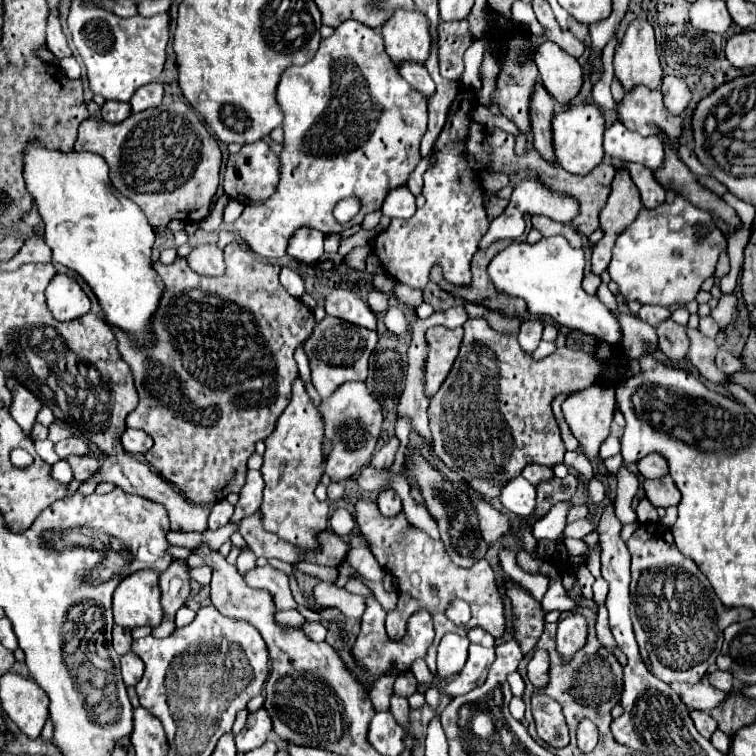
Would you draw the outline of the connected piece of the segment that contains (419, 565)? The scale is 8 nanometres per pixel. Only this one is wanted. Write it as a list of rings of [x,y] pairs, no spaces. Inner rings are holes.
[[[358,499],[358,503],[354,505],[354,519],[360,527],[362,537],[366,539],[374,557],[378,559],[378,563],[398,579],[398,589],[396,589],[398,591],[398,605],[388,613],[388,619],[386,619],[388,637],[394,641],[400,641],[400,637],[406,631],[408,617],[414,611],[426,609],[432,615],[436,637],[426,653],[428,669],[434,675],[430,685],[438,685],[438,681],[440,681],[436,677],[436,647],[438,647],[444,633],[448,633],[448,631],[468,633],[468,625],[470,625],[470,629],[472,627],[486,629],[496,639],[502,637],[502,633],[504,633],[504,603],[502,603],[500,591],[496,587],[494,571],[490,569],[486,559],[480,559],[470,569],[454,565],[450,561],[450,555],[446,553],[442,541],[436,541],[428,533],[424,533],[422,529],[414,527],[406,519],[404,513],[398,513],[396,517],[384,517],[378,511],[378,505],[374,501],[368,501],[368,499]],[[454,599],[464,599],[472,609],[472,617],[466,625],[456,625],[446,617],[446,607]]]

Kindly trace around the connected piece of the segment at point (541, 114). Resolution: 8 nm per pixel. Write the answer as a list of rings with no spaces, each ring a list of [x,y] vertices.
[[[536,83],[534,97],[530,101],[530,119],[534,131],[534,147],[548,163],[558,163],[556,153],[552,153],[552,117],[556,101],[548,95],[542,83]]]

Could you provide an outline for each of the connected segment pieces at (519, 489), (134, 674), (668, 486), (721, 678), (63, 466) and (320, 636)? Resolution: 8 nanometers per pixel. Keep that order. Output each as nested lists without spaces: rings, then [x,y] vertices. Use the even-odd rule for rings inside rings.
[[[518,475],[504,485],[498,499],[506,509],[514,511],[518,517],[530,517],[536,507],[536,489],[530,481]]]
[[[126,653],[120,657],[122,679],[126,685],[136,685],[144,673],[144,663],[136,653]]]
[[[664,475],[660,479],[646,479],[644,491],[654,507],[670,507],[680,503],[680,491],[670,475]]]
[[[714,671],[708,679],[716,689],[726,691],[726,693],[732,691],[732,687],[734,687],[734,677],[732,677],[732,673],[726,673],[726,671]]]
[[[58,461],[54,467],[52,467],[52,477],[56,481],[62,481],[62,483],[70,483],[72,481],[72,471],[70,471],[70,465],[66,461]]]
[[[302,623],[300,627],[296,627],[296,629],[300,629],[308,639],[312,639],[314,643],[320,643],[320,641],[324,641],[324,637],[326,637],[326,629],[320,625],[320,623]]]

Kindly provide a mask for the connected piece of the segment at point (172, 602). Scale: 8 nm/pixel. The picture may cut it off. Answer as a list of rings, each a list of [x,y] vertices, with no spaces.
[[[174,561],[166,573],[160,575],[160,589],[162,589],[162,607],[164,607],[164,619],[158,627],[154,627],[154,637],[168,637],[174,629],[174,615],[176,611],[186,603],[190,593],[190,577],[186,563]]]

